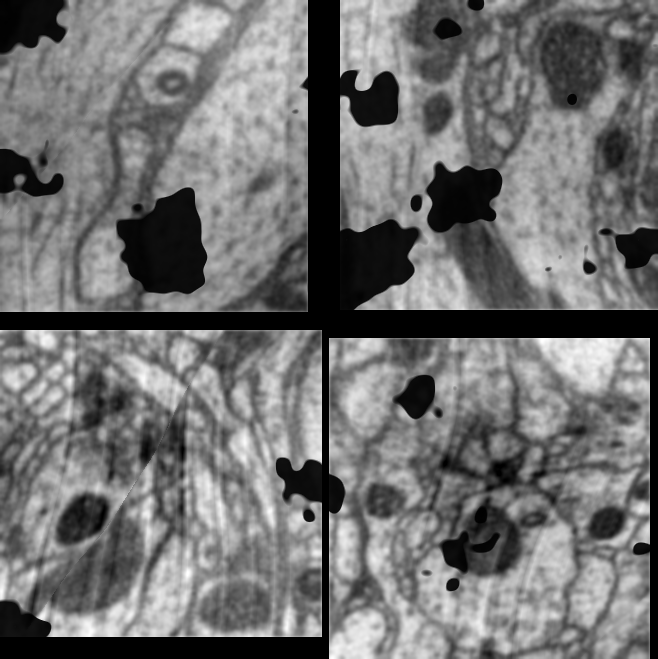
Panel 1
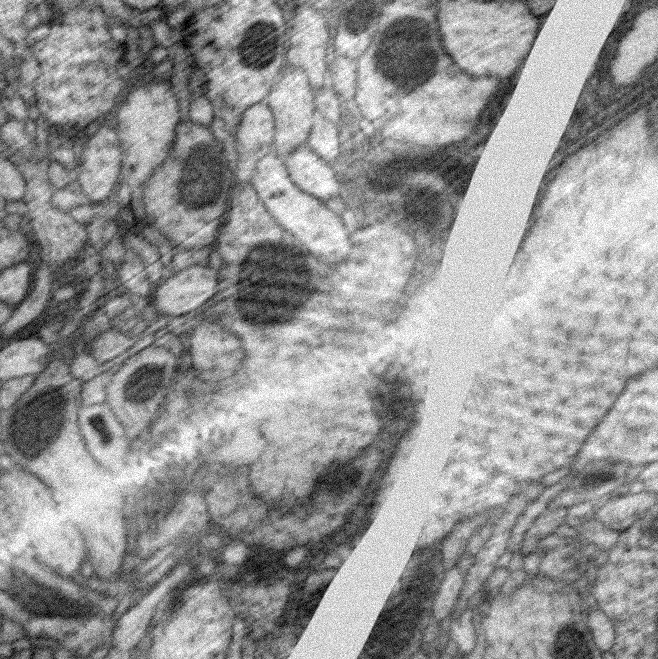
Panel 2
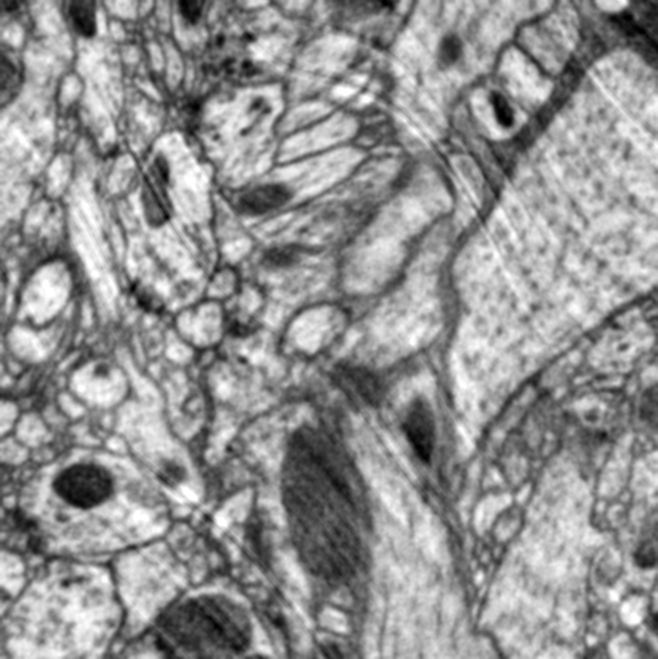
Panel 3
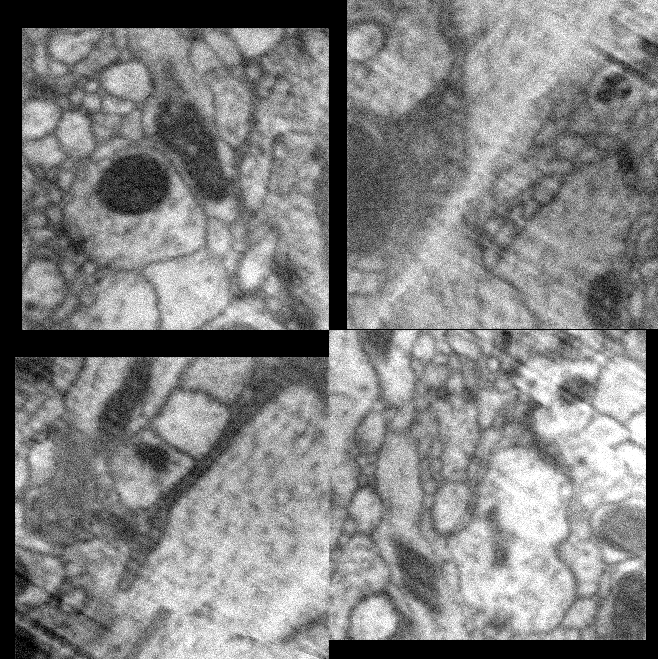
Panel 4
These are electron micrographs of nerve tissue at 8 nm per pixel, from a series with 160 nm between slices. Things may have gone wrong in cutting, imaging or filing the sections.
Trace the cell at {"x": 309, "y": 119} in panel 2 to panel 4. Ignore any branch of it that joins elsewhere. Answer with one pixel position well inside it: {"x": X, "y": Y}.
{"x": 623, "y": 389}

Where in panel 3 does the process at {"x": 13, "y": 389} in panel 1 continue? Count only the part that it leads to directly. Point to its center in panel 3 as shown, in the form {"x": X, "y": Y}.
{"x": 1, "y": 417}

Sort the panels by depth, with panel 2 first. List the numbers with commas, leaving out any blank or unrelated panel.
2, 4, 3, 1

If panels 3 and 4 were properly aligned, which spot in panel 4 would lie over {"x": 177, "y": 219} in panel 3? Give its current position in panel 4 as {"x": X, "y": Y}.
{"x": 530, "y": 552}

